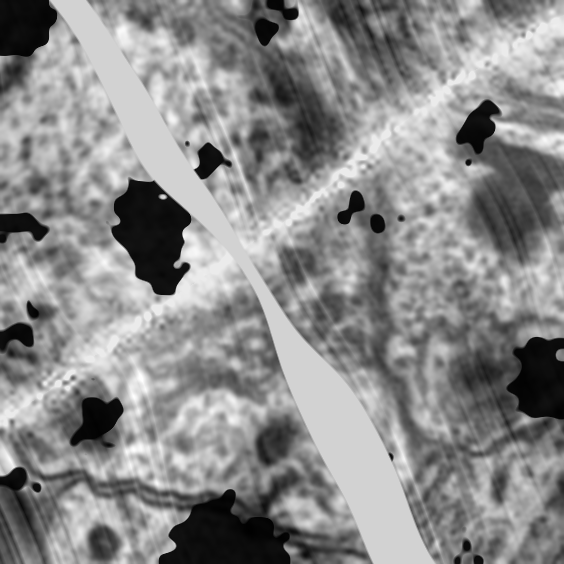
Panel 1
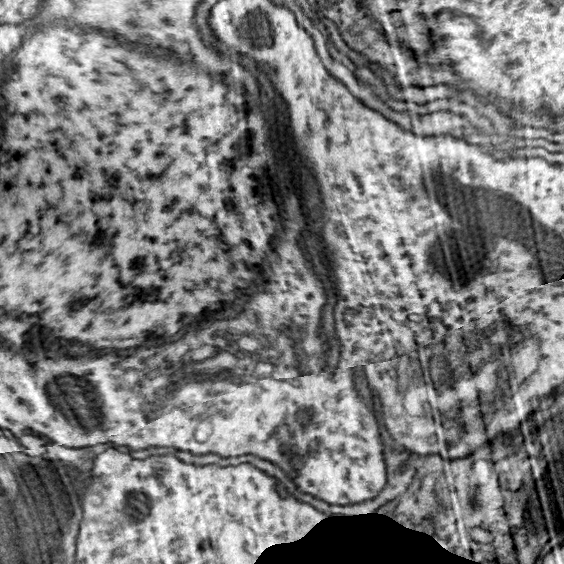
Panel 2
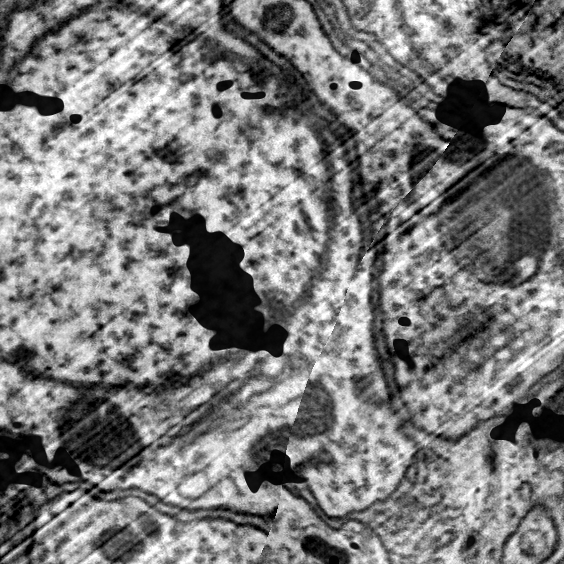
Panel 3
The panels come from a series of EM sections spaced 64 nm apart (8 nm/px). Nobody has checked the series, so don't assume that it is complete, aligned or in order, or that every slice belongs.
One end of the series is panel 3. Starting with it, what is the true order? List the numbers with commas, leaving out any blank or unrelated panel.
3, 1, 2

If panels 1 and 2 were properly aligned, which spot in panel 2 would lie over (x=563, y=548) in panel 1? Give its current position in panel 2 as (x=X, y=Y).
(x=538, y=557)

